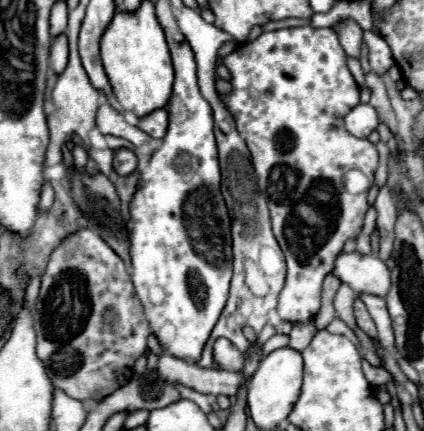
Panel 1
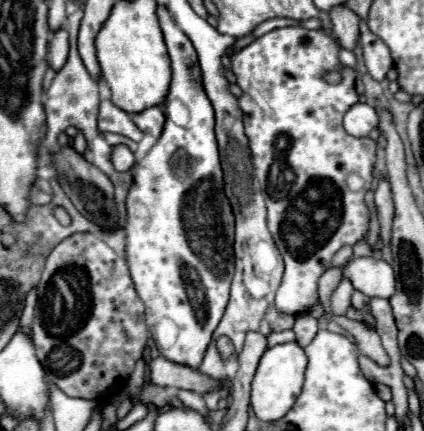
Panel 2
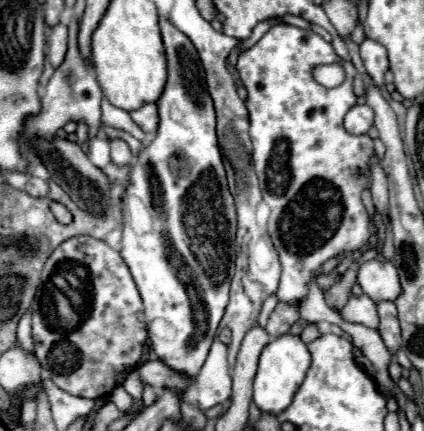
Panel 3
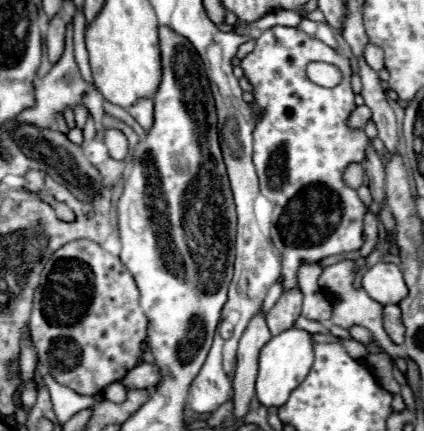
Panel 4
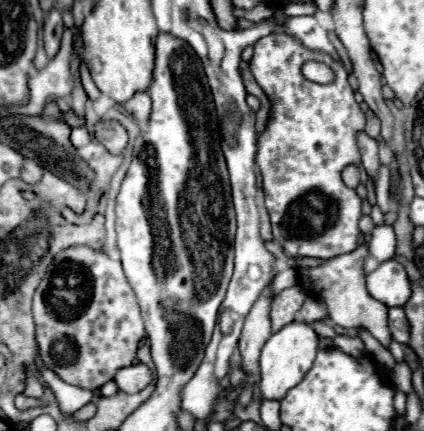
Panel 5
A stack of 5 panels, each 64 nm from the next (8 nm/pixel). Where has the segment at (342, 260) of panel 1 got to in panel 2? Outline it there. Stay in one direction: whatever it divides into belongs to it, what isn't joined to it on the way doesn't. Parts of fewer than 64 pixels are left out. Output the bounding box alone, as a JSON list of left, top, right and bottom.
[344,258,396,298]

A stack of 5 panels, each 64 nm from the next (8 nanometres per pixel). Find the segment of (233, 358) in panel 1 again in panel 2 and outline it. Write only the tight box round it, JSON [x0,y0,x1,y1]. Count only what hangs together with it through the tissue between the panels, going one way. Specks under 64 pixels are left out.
[216,336,234,360]

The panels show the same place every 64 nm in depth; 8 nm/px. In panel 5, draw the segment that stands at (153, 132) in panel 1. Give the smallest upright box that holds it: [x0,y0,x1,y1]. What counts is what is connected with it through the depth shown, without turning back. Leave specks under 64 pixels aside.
[124,92,150,122]

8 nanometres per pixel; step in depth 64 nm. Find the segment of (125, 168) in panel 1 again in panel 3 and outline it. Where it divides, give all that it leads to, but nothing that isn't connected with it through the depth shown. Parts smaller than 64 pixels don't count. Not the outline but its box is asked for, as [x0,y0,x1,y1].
[108,138,132,166]

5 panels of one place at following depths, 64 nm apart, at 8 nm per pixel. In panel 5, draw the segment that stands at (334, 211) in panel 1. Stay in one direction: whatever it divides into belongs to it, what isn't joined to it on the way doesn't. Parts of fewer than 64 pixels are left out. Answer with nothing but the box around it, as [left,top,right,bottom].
[250,34,366,260]

